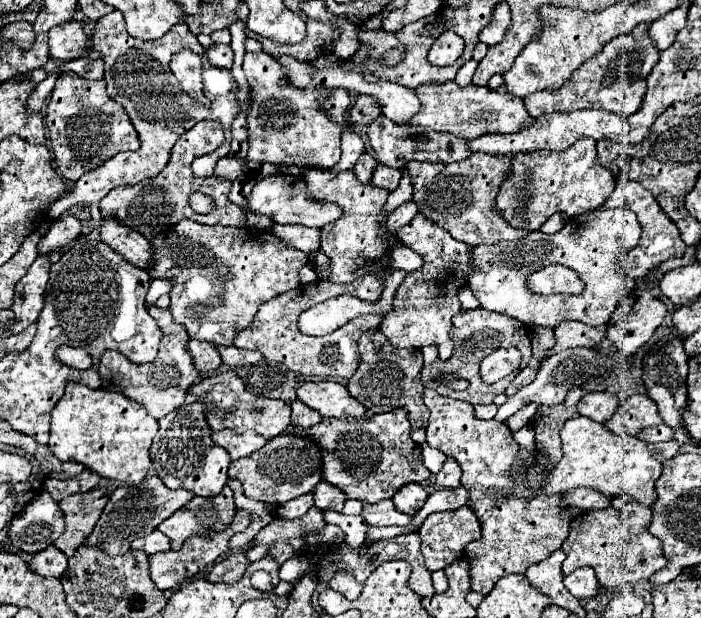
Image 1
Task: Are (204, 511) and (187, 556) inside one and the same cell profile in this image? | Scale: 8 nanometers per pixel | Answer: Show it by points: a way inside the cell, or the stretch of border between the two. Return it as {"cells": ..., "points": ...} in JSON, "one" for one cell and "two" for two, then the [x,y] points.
{"cells":"two","points":[[171,548],[175,550],[181,549],[184,541],[192,538],[194,535],[221,533],[232,524],[237,509]]}

